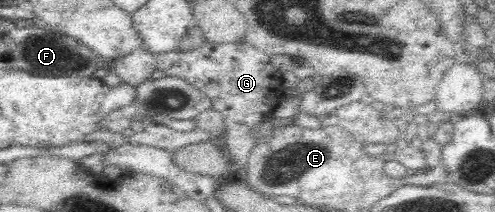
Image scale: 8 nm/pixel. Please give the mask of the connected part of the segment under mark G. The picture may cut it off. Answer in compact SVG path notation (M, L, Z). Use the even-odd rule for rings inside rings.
M203 40L196 48L190 51L175 50L155 56L155 69L161 70L165 76L183 78L193 84L207 95L211 101L211 108L219 112L224 119L224 130L226 130L226 157L231 165L231 172L236 172L237 179L243 179L246 166L253 150L253 144L249 141L247 130L258 121L265 121L272 114L273 108L277 106L284 91L281 80L281 71L269 64L269 56L257 52L255 47L245 43L216 43Z

